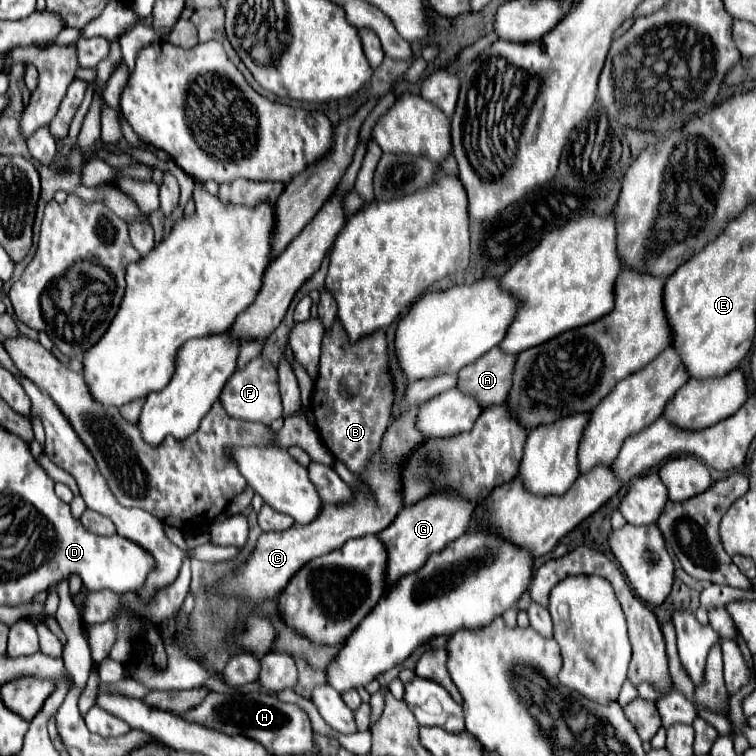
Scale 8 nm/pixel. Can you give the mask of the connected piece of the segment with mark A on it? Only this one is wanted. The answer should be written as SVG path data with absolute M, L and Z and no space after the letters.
M498 347L478 357L472 365L466 365L458 373L458 389L470 395L484 409L488 405L500 405L508 397L512 385L514 355L502 353Z

